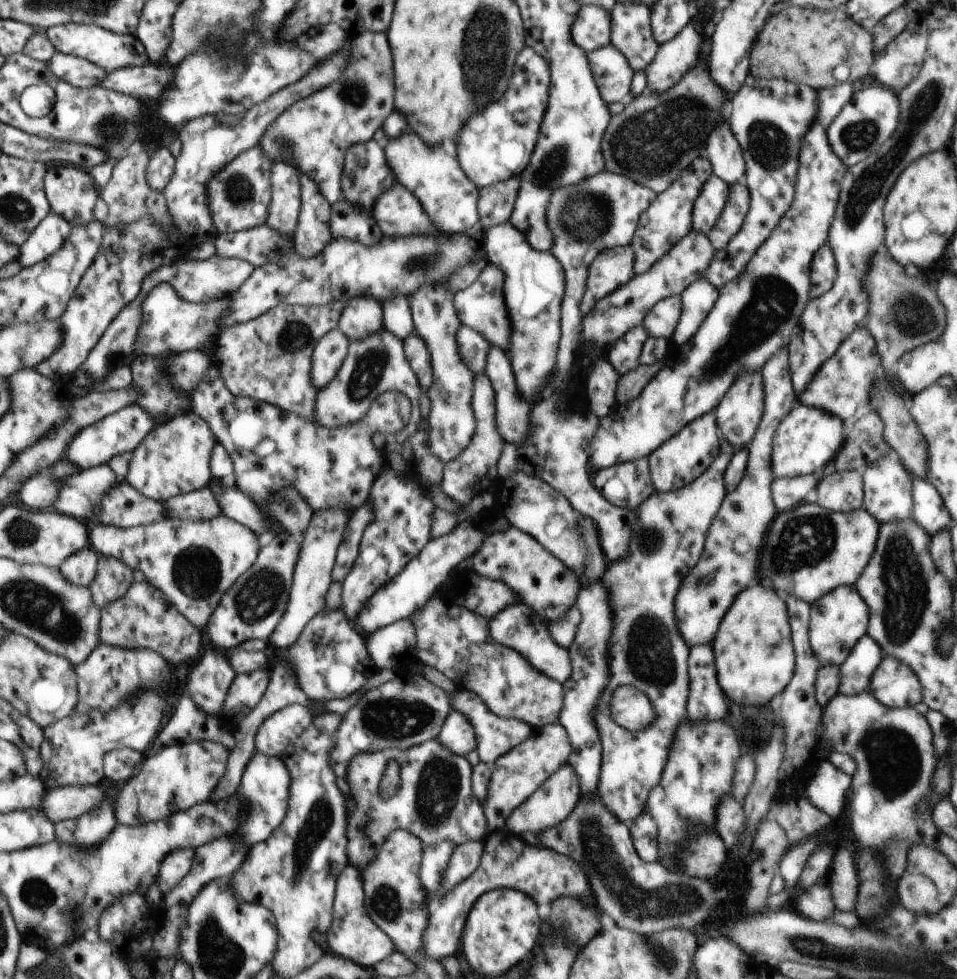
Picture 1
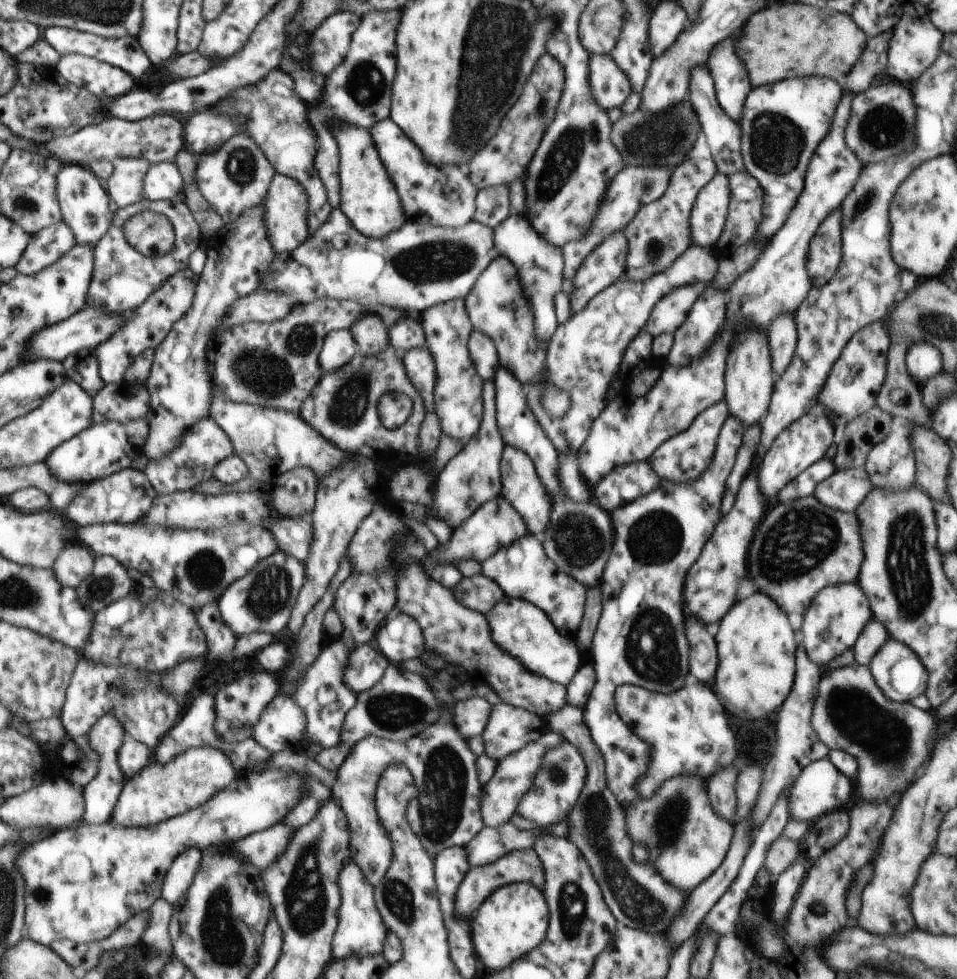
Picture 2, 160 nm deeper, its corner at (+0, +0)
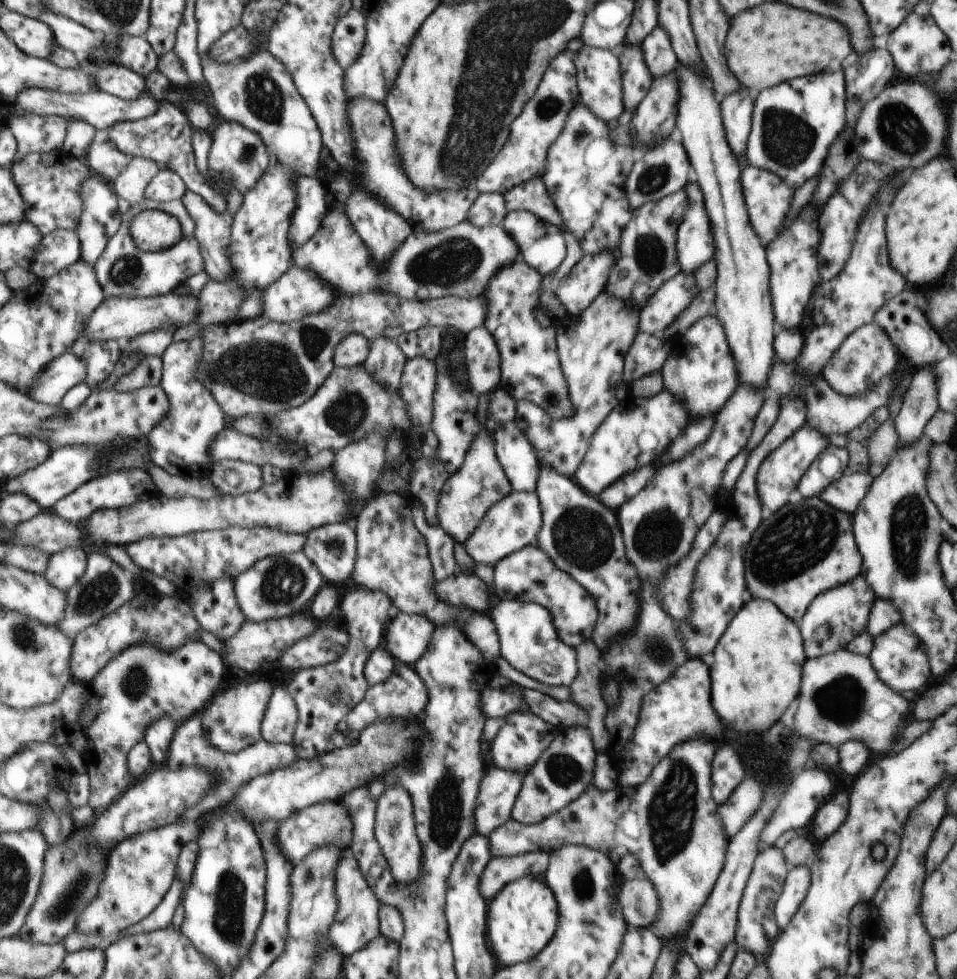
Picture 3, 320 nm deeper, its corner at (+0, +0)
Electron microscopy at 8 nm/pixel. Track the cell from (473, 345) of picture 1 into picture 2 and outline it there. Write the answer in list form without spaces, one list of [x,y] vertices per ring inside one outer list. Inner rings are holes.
[[[480,331],[470,333],[467,349],[475,371],[485,381],[492,381],[499,367],[499,356],[494,341]]]

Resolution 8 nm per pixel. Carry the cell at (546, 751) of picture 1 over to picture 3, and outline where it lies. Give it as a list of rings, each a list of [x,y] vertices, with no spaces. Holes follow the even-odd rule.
[[[495,766],[486,769],[475,804],[476,832],[488,837],[493,830],[511,820],[526,773],[500,770]]]

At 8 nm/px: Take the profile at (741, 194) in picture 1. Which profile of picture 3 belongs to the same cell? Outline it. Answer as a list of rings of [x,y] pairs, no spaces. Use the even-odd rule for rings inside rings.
[[[749,164],[743,170],[740,186],[742,186],[744,198],[746,198],[750,222],[754,226],[756,234],[760,236],[762,244],[768,244],[778,236],[778,226],[784,224],[784,220],[786,220],[786,216],[790,212],[795,192],[786,182],[782,182],[780,176],[776,176],[776,174],[770,174],[766,170],[755,168]]]

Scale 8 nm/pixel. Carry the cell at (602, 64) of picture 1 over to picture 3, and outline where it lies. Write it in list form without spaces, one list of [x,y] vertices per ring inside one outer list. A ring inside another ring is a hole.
[[[582,45],[580,52],[574,56],[573,62],[577,69],[578,102],[586,104],[600,120],[604,120],[606,123],[618,119],[625,109],[624,102],[622,102],[624,90],[622,90],[621,69],[617,51]]]

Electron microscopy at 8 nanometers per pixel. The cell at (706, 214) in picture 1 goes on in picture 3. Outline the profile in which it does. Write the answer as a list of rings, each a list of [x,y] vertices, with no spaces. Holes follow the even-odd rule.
[[[691,180],[685,190],[690,202],[678,228],[676,253],[681,271],[695,274],[704,262],[712,260],[714,238],[701,189]]]

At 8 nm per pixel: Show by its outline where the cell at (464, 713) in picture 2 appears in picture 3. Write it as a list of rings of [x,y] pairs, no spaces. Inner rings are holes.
[[[514,683],[507,687],[483,687],[480,702],[485,719],[503,719],[521,710],[524,694],[522,687]]]

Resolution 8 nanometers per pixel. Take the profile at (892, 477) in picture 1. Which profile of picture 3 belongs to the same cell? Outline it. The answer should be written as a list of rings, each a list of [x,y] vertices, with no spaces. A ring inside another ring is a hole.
[[[930,365],[929,367],[924,367],[922,370],[919,370],[914,378],[912,378],[912,384],[907,388],[907,392],[904,395],[900,413],[894,422],[892,422],[899,435],[899,446],[897,447],[897,450],[902,445],[910,445],[923,438],[925,427],[933,417],[938,415],[939,411],[935,368]]]

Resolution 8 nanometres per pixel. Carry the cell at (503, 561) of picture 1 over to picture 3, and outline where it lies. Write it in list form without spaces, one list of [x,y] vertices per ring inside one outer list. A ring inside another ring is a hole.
[[[536,545],[526,546],[500,560],[494,566],[494,577],[495,592],[500,600],[518,600],[546,608],[552,616],[558,637],[564,644],[576,648],[584,640],[590,640],[598,618],[594,598],[570,574],[559,570]]]

